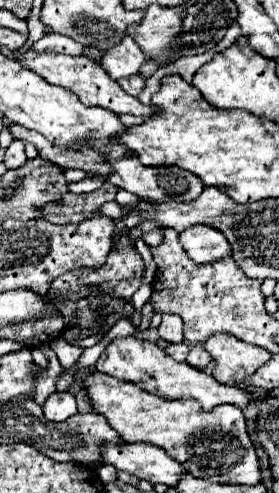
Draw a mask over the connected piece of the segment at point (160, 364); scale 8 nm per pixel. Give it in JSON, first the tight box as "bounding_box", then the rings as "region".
{"bounding_box":[95,336,251,410],"region":[[[123,336],[123,338],[113,338],[99,362],[95,364],[95,368],[103,374],[115,376],[119,380],[127,380],[137,384],[139,388],[143,388],[145,392],[163,396],[163,398],[185,398],[191,396],[195,398],[205,410],[211,410],[217,404],[235,404],[241,410],[245,410],[251,402],[251,394],[237,388],[237,386],[225,386],[219,384],[213,376],[207,376],[203,370],[197,370],[193,366],[189,366],[187,362],[177,362],[171,356],[167,356],[167,352],[163,348],[159,348],[157,344],[149,342],[149,340],[141,340],[137,336]]]}

